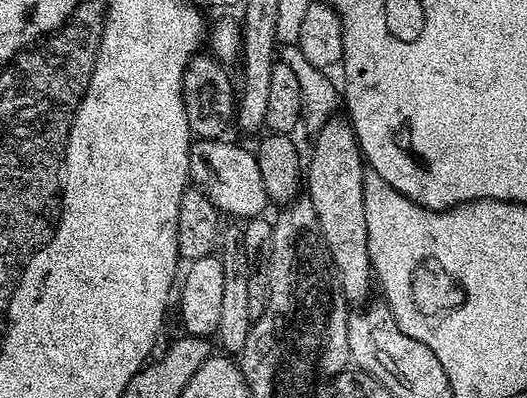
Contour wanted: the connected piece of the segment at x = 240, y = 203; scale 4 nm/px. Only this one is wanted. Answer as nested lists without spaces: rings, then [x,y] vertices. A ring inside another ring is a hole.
[[[223,138],[196,139],[188,148],[188,177],[191,186],[208,198],[217,212],[225,211],[228,215],[237,215],[240,221],[247,221],[263,216],[264,210],[270,207],[266,193],[266,185],[262,185],[262,169],[258,169],[258,161],[251,150],[235,147],[232,143],[224,143]]]

